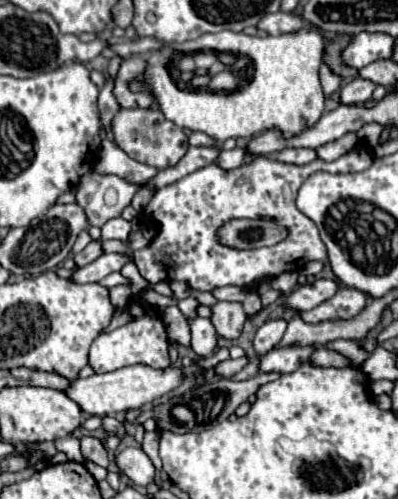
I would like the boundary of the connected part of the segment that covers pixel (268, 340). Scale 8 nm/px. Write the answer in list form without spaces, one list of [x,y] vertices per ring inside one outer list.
[[[282,318],[268,320],[266,324],[262,324],[262,326],[258,328],[256,336],[254,336],[256,356],[258,356],[258,358],[262,358],[268,350],[272,350],[272,348],[280,342],[280,338],[282,338],[282,334],[284,334],[284,330],[286,330],[286,320],[282,320]]]

